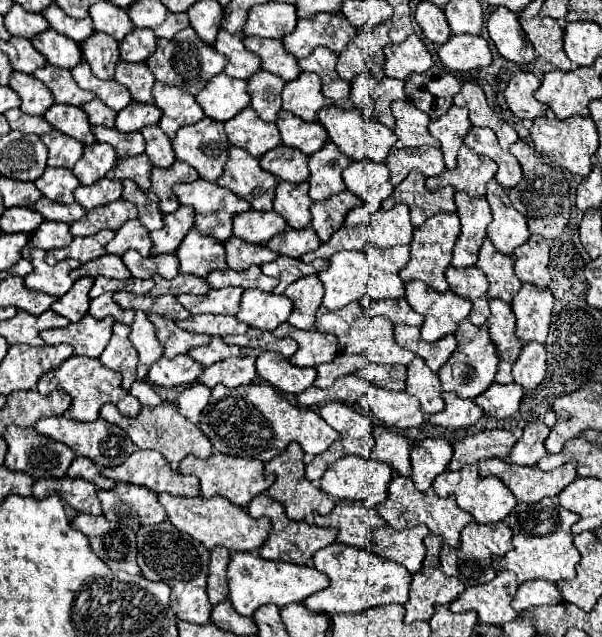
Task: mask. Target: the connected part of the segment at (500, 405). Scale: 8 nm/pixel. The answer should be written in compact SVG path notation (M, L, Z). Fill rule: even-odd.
M519 384L489 386L483 394L475 398L475 404L493 418L509 418L519 410L519 402L523 396L523 388Z

